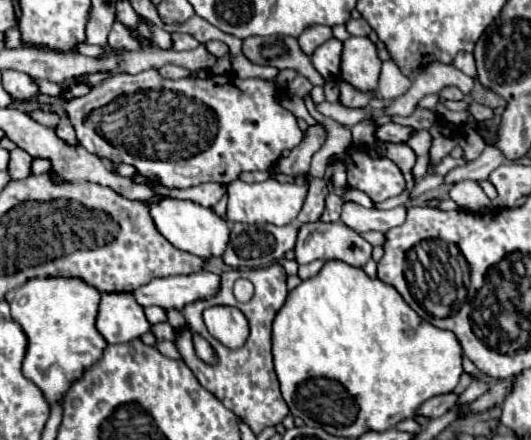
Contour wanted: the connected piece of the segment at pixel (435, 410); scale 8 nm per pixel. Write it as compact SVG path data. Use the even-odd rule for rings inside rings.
M445 393L445 395L431 397L427 403L423 403L423 407L419 407L417 413L423 417L429 417L429 419L441 417L445 411L449 411L457 403L457 399L459 399L457 393Z

